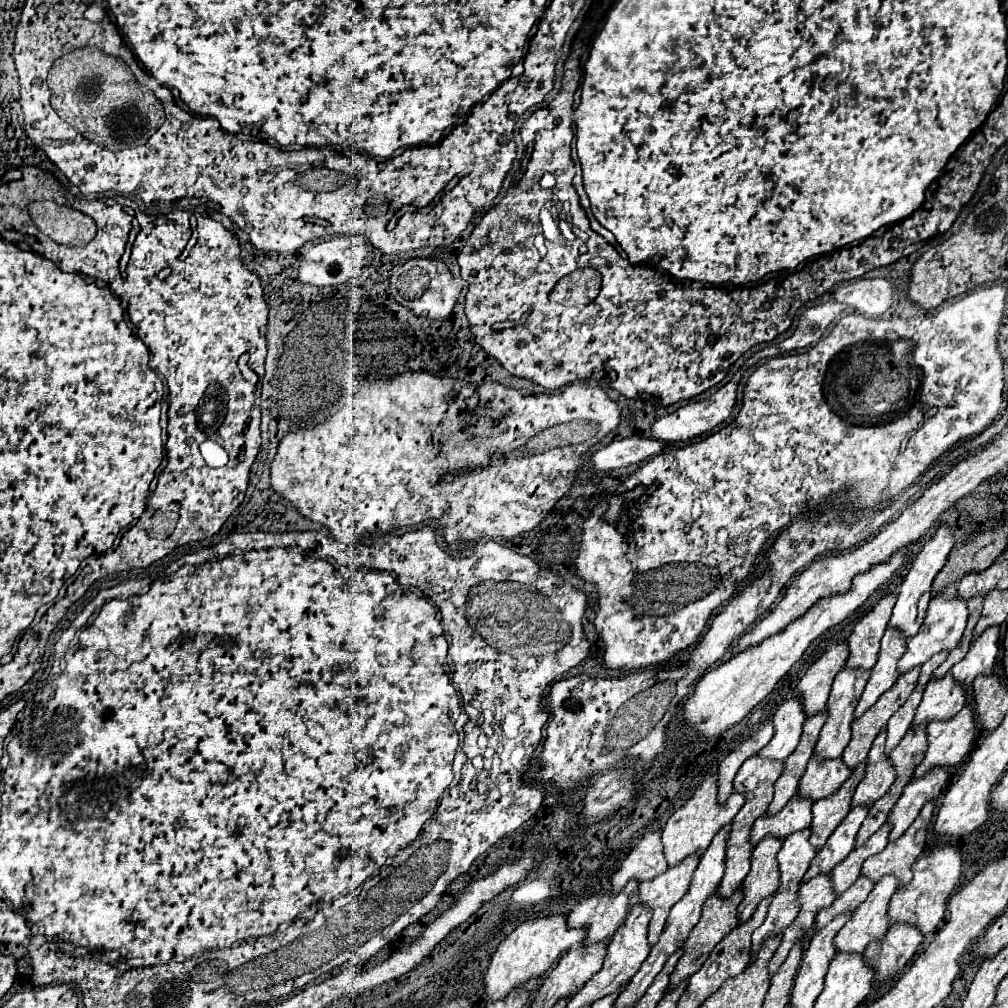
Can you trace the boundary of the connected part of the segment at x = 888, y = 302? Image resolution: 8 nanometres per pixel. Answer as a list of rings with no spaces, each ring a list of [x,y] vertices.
[[[858,278],[850,284],[838,288],[832,298],[848,304],[860,314],[882,316],[892,306],[894,288],[884,278]]]

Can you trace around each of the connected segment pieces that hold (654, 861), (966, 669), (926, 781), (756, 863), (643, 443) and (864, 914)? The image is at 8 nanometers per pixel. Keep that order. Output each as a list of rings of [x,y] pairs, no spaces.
[[[662,830],[644,834],[642,840],[630,850],[620,870],[612,876],[612,890],[622,890],[622,886],[626,886],[630,878],[638,878],[638,882],[650,880],[668,868],[662,852],[660,832]]]
[[[990,626],[972,640],[968,654],[958,664],[954,664],[950,674],[958,678],[958,682],[962,682],[964,686],[972,686],[978,674],[990,674],[990,670],[994,670],[998,652],[1000,652],[1000,626]]]
[[[934,768],[934,770],[926,772],[926,776],[914,778],[904,788],[900,802],[894,804],[894,808],[888,816],[888,822],[892,824],[890,840],[900,838],[900,834],[906,832],[910,828],[910,824],[916,820],[916,816],[920,814],[924,802],[940,796],[940,792],[946,788],[946,784],[948,784],[948,770],[946,768]]]
[[[766,836],[758,846],[754,848],[752,854],[752,868],[748,876],[744,878],[744,900],[738,906],[738,918],[740,922],[746,922],[750,918],[752,910],[758,906],[760,900],[766,896],[774,894],[780,886],[780,870],[778,870],[778,860],[776,854],[782,848],[782,840],[776,836]]]
[[[630,436],[624,440],[616,440],[608,444],[606,448],[598,450],[592,456],[592,464],[596,470],[614,470],[630,464],[638,464],[642,460],[648,460],[656,454],[660,454],[668,444],[656,438],[644,438],[644,436]]]
[[[884,876],[870,896],[852,912],[852,918],[842,926],[836,936],[836,950],[838,952],[864,952],[864,948],[884,938],[890,918],[888,918],[888,902],[898,888],[896,876]]]

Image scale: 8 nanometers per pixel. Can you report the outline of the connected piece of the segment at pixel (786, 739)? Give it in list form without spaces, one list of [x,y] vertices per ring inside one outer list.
[[[792,696],[786,700],[778,712],[774,714],[774,728],[776,734],[774,738],[760,750],[762,758],[772,758],[772,760],[786,760],[790,752],[798,746],[800,734],[802,734],[802,724],[806,720],[802,700]]]

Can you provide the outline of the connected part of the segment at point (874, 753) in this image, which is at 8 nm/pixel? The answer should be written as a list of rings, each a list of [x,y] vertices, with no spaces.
[[[886,730],[880,732],[872,744],[872,750],[868,754],[868,768],[864,780],[856,786],[852,806],[860,804],[874,804],[878,798],[884,796],[884,792],[892,786],[896,780],[896,770],[890,758],[884,754],[884,742],[886,742]]]

